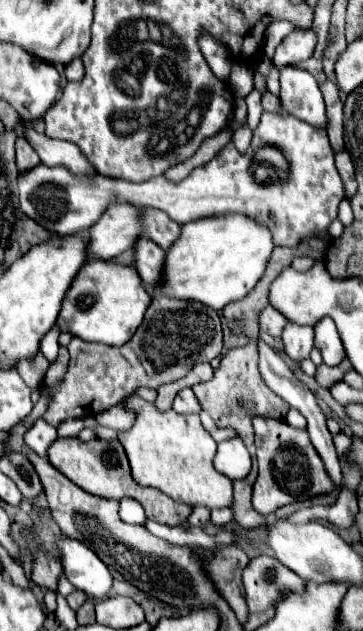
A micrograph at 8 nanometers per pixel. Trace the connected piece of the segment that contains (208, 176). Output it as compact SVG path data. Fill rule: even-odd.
M284 110L284 114L262 112L260 124L254 130L252 144L246 154L240 154L232 144L226 144L208 164L194 168L192 174L182 182L170 182L164 176L156 176L140 184L112 180L106 176L78 178L72 176L66 168L38 164L36 168L30 168L30 172L18 174L18 196L20 208L26 216L34 218L60 236L74 234L80 228L90 228L110 202L128 202L164 210L178 224L238 212L258 220L258 224L264 228L270 228L276 246L294 248L302 240L316 236L316 232L318 236L328 232L328 226L338 216L338 204L344 198L344 186L334 166L328 134L290 116ZM262 146L274 146L284 154L288 160L286 180L264 184L254 180L248 168L252 164L252 154Z

